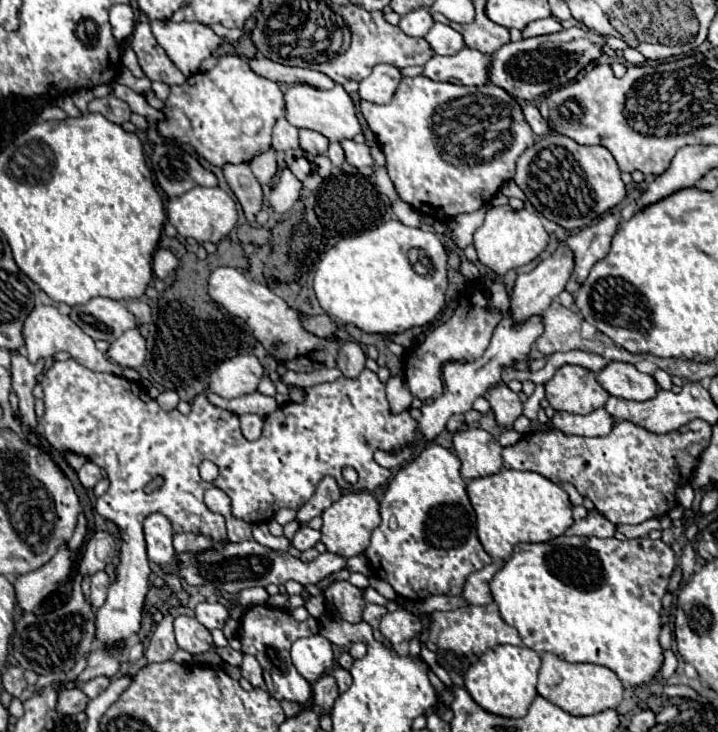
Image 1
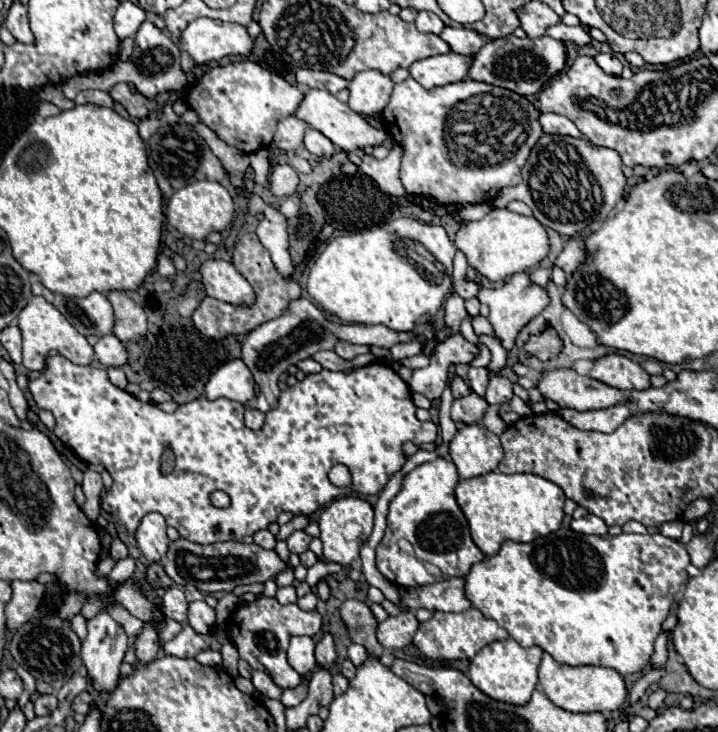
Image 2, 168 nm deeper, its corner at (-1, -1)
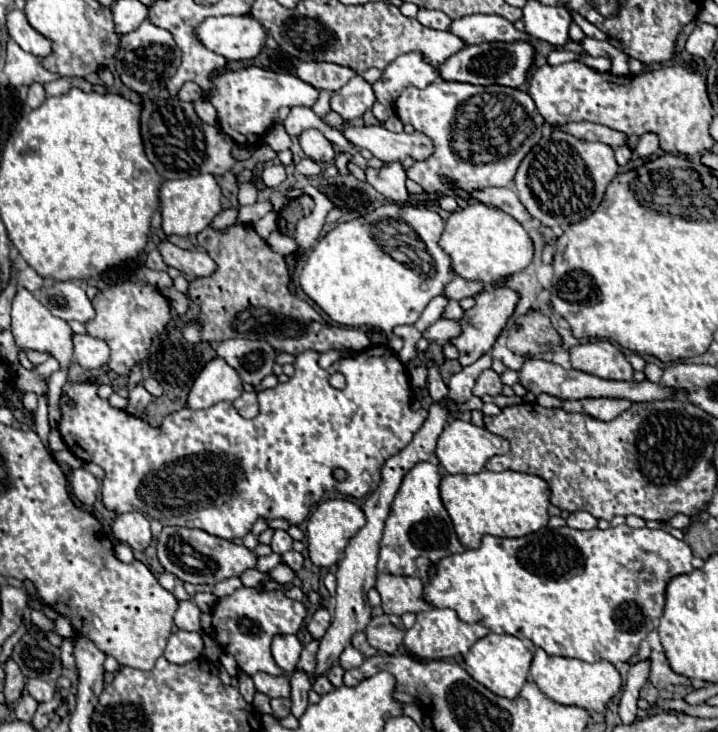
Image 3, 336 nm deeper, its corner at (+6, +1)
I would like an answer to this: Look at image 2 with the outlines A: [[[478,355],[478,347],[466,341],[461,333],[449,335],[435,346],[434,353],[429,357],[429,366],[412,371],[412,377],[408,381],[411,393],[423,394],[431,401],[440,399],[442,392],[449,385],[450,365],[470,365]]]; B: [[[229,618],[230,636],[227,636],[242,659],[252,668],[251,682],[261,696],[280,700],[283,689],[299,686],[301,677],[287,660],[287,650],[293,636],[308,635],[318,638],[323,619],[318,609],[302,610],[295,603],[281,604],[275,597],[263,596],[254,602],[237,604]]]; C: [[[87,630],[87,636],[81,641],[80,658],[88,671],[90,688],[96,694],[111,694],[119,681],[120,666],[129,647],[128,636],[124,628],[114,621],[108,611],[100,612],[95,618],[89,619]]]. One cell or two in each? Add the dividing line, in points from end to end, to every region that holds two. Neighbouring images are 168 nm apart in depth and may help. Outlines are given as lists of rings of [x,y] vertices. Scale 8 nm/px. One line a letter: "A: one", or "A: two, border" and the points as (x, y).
A: one
B: two, border (253, 671), (255, 669), (263, 670), (282, 689)
C: one

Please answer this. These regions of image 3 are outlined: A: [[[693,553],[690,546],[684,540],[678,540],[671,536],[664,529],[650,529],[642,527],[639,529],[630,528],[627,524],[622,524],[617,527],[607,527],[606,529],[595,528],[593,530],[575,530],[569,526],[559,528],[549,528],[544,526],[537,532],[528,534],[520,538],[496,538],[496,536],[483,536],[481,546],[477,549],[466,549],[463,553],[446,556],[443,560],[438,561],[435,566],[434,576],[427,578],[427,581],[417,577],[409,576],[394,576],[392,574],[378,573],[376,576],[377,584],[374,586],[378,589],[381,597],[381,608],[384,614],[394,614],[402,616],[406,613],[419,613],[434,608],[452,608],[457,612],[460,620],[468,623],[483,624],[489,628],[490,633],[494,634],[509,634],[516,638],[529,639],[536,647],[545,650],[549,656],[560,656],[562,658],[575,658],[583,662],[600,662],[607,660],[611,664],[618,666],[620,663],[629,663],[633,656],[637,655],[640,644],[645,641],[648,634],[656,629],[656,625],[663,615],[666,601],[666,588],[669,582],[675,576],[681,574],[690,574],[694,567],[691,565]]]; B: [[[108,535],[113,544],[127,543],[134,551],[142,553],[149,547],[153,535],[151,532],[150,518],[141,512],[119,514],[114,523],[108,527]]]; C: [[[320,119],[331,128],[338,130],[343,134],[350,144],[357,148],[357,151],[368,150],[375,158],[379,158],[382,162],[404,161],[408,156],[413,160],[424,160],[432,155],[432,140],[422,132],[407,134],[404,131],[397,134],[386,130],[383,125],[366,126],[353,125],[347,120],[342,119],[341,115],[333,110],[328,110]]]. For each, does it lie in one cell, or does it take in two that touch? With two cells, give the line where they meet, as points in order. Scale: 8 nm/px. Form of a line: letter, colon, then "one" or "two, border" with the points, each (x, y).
A: two, border (427, 581), (422, 587), (422, 597), (434, 606)
B: one
C: one

